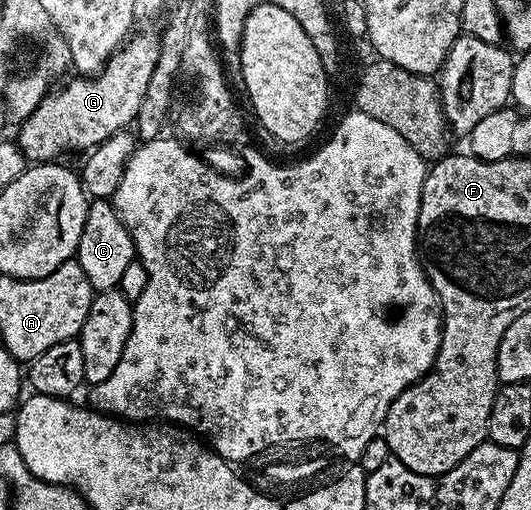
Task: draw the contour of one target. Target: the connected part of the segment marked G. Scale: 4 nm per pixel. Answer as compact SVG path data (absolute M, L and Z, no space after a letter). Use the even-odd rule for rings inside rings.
M136 33L128 37L123 45L115 51L115 54L105 63L102 70L94 76L75 76L68 86L60 90L52 89L37 104L37 108L28 118L22 119L17 137L19 151L23 153L28 163L38 164L62 159L62 154L70 150L83 150L90 152L102 144L106 138L113 136L118 130L126 130L132 125L133 120L138 116L138 109L145 99L145 90L149 85L153 68L157 67L159 50L159 38L146 38L145 35Z

